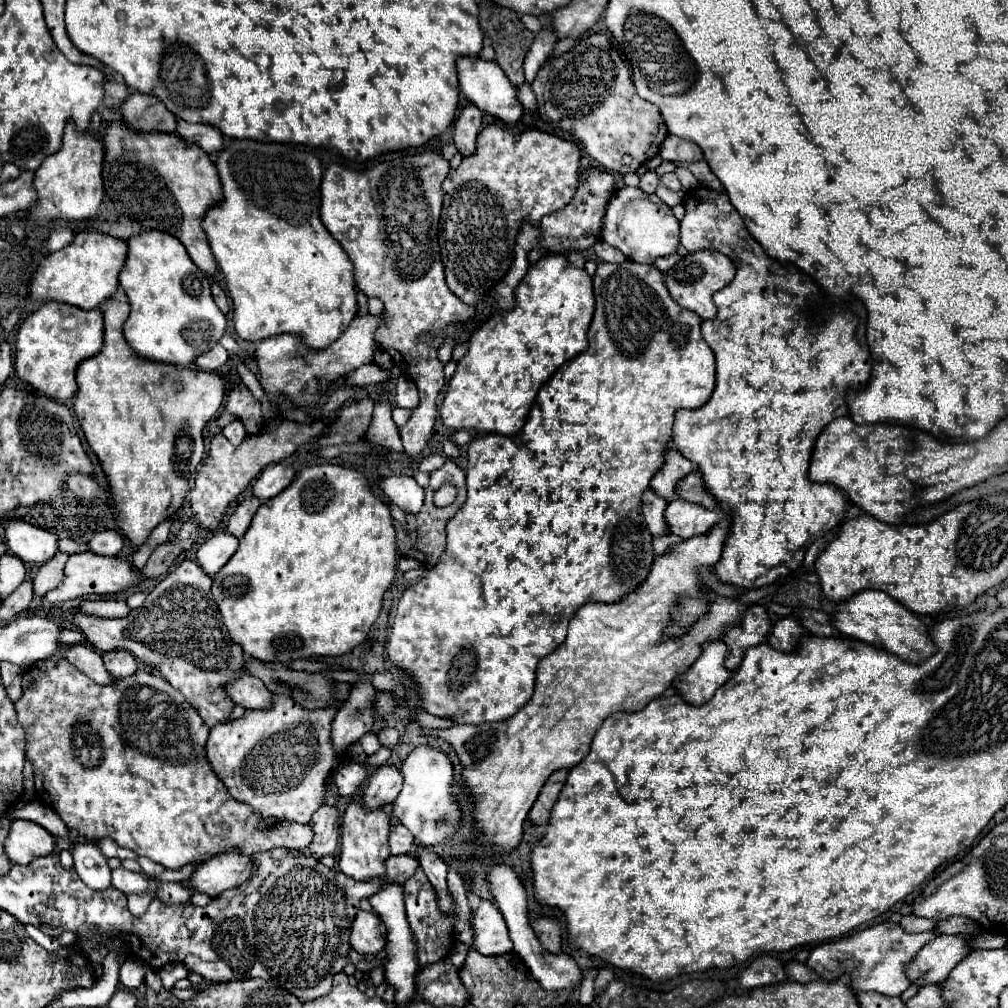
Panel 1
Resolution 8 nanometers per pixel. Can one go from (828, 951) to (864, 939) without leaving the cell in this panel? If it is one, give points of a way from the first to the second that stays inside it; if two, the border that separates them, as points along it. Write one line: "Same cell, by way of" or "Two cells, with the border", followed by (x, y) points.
Same cell, by way of (833, 949)

